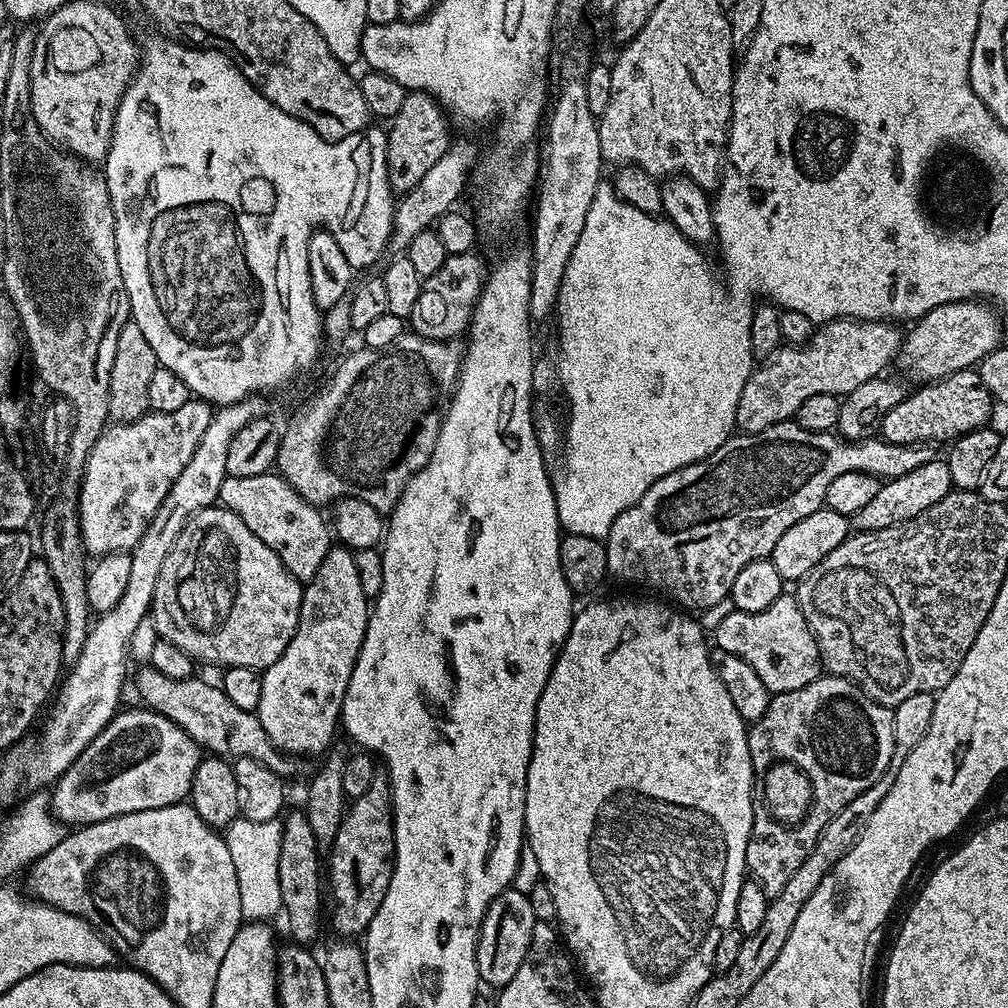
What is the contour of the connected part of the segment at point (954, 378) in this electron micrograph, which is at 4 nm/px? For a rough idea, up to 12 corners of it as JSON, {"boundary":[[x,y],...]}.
{"boundary":[[979,371],[909,391],[880,424],[883,439],[951,442],[989,423]]}

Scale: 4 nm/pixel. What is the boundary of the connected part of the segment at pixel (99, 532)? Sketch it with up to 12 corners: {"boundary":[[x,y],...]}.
{"boundary":[[213,405],[113,423],[78,493],[89,557],[131,553]]}

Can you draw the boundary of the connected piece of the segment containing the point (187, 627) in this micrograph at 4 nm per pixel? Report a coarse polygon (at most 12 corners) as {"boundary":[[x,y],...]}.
{"boundary":[[223,506],[198,510],[154,586],[159,639],[263,670],[304,590]]}

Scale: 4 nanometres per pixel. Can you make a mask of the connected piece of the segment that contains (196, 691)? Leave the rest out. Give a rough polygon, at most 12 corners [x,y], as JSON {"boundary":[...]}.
{"boundary":[[136,669],[136,692],[201,749],[283,778],[309,761],[279,752],[223,687]]}

